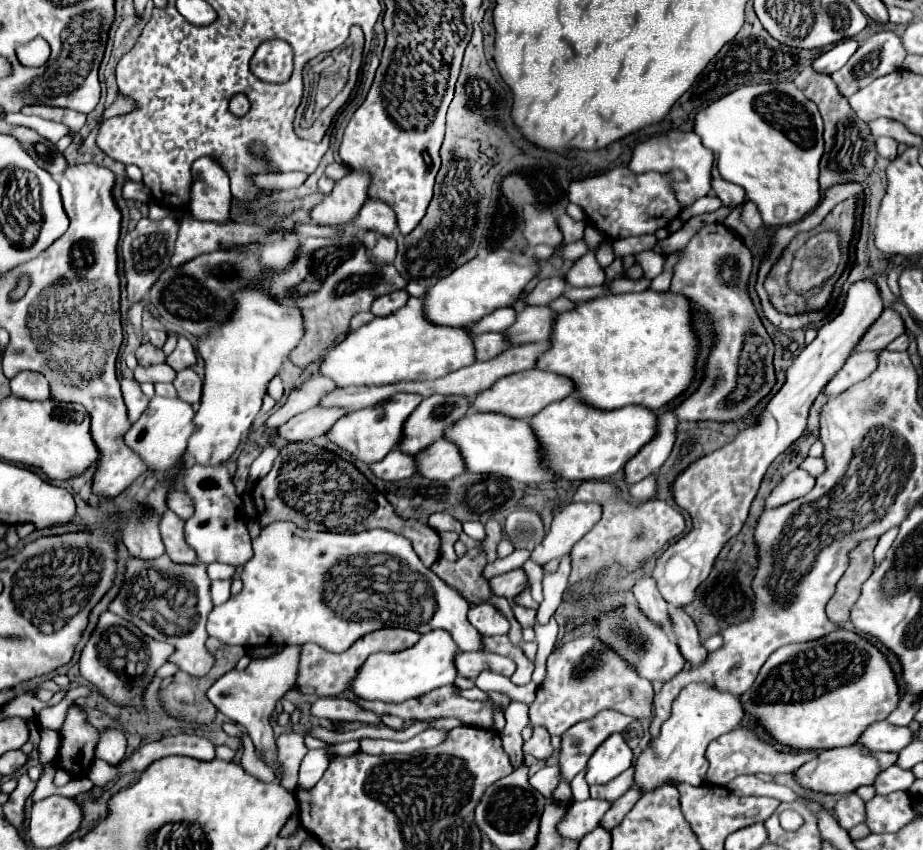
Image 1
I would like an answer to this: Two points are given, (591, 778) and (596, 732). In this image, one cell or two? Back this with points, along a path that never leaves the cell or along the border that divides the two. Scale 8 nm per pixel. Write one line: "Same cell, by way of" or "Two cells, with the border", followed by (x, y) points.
Two cells, with the border (587, 767), (589, 759), (596, 751), (596, 748), (608, 736), (622, 733)

